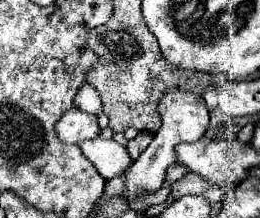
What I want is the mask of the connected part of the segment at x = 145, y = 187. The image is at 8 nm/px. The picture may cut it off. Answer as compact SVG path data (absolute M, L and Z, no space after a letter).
M167 91L157 105L157 113L161 117L161 127L155 133L153 141L149 143L149 147L145 149L145 153L141 153L141 157L137 161L133 161L133 165L127 169L125 173L125 191L123 191L123 199L133 197L137 191L157 191L165 179L165 169L169 165L175 163L175 145L183 143L183 141L197 141L205 135L205 129L209 125L209 111L205 107L203 97L193 95L189 91Z

